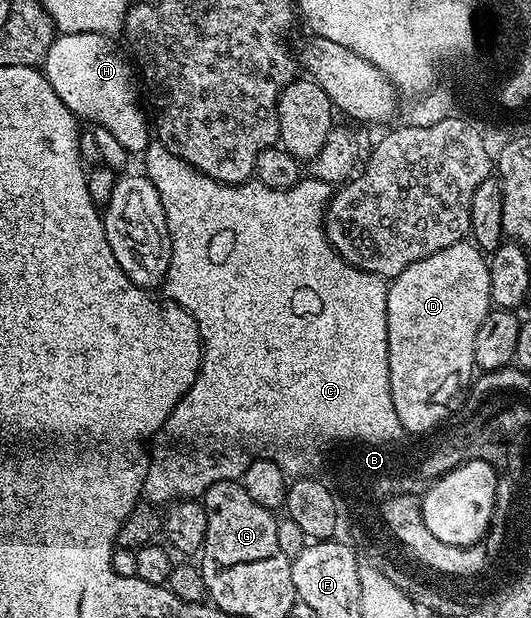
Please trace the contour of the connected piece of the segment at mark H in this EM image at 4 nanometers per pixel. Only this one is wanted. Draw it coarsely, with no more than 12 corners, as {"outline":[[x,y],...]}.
{"outline":[[61,33],[42,71],[81,121],[127,153],[158,102],[137,51]]}

